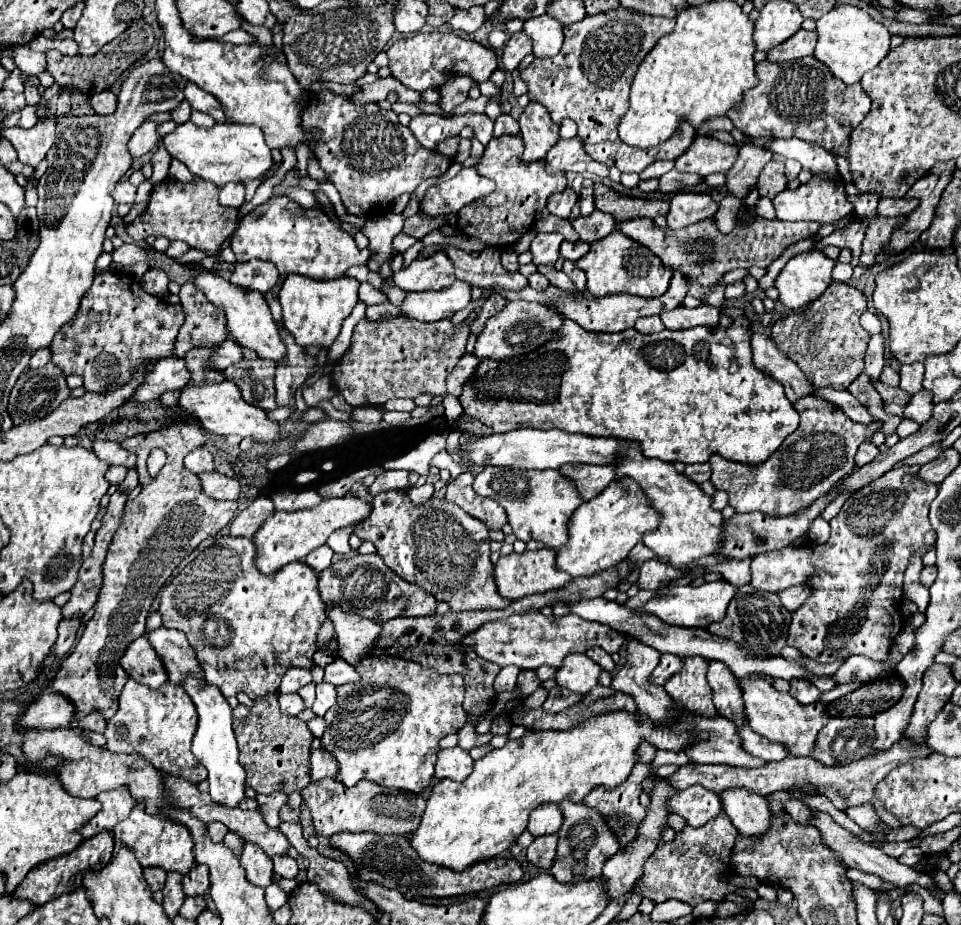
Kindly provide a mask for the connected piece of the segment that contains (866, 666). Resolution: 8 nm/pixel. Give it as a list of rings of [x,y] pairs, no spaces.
[[[850,656],[844,666],[834,674],[836,682],[838,684],[848,684],[848,682],[870,682],[870,680],[876,680],[880,676],[886,676],[888,672],[882,672],[882,668],[886,666],[888,662],[874,662],[874,660],[868,660],[864,656]]]

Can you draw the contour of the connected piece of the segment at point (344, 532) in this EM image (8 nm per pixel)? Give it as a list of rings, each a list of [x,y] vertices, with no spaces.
[[[342,528],[342,530],[336,530],[330,538],[328,538],[328,546],[334,550],[334,554],[350,554],[352,548],[348,544],[348,538],[352,534],[354,528]]]

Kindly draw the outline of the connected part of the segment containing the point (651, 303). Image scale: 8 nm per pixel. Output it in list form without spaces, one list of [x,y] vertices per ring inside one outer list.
[[[674,272],[668,292],[658,298],[638,298],[638,296],[628,296],[628,294],[612,294],[612,296],[604,296],[604,298],[594,298],[594,296],[574,298],[572,294],[568,294],[564,298],[558,298],[554,304],[550,304],[550,308],[562,316],[574,320],[588,332],[622,332],[622,330],[634,328],[636,320],[642,316],[662,314],[664,310],[672,310],[676,306],[680,306],[686,292],[688,292],[688,280],[684,280],[684,276],[680,276],[680,272]]]

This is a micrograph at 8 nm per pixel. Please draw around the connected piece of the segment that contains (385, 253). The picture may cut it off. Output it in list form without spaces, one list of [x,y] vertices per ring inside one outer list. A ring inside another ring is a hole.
[[[386,212],[374,220],[368,220],[366,226],[360,230],[370,240],[370,246],[368,246],[372,252],[372,258],[368,262],[370,270],[378,272],[380,264],[384,264],[394,254],[392,240],[394,240],[394,236],[398,236],[402,232],[402,226],[404,226],[402,214]]]

